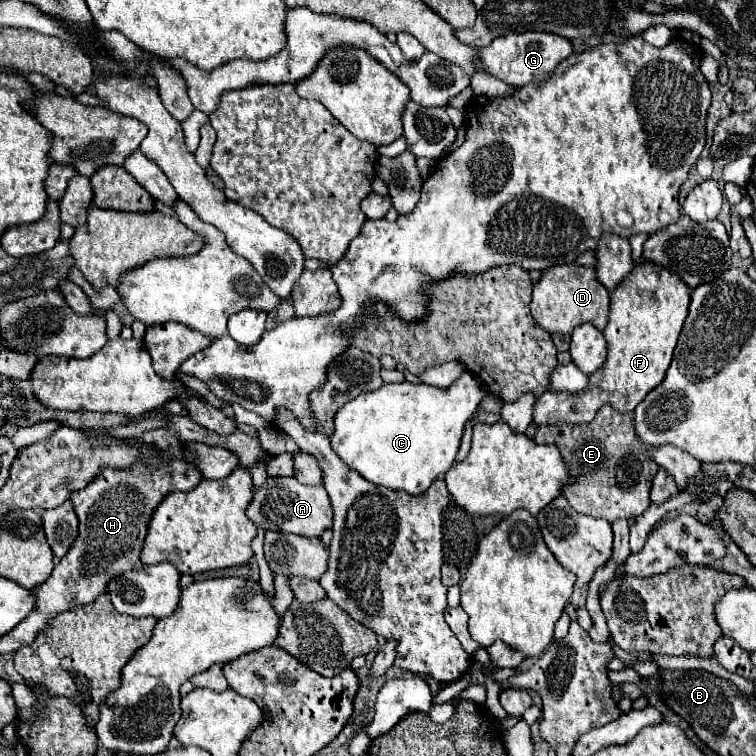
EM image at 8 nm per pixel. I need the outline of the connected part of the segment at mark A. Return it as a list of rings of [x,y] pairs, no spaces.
[[[267,478],[265,484],[253,492],[247,516],[263,530],[291,532],[305,538],[319,538],[333,524],[333,508],[325,488],[303,486],[295,478]]]

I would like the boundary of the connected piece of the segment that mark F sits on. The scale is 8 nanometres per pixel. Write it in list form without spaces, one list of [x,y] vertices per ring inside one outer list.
[[[643,262],[619,284],[611,294],[609,324],[603,334],[607,340],[605,364],[589,376],[589,384],[583,392],[545,392],[533,406],[535,424],[581,424],[595,418],[603,404],[613,406],[621,414],[631,414],[635,406],[647,396],[649,390],[661,384],[671,364],[671,356],[687,316],[689,286],[665,268]]]

